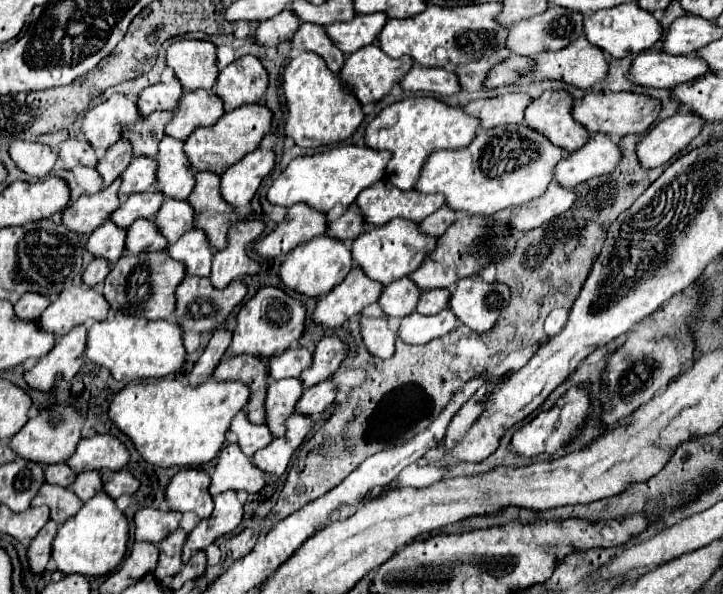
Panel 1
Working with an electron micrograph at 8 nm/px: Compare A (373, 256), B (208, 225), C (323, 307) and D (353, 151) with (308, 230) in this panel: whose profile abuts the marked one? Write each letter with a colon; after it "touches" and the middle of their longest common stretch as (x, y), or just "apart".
A: apart
B: apart
C: apart
D: touches (308, 206)

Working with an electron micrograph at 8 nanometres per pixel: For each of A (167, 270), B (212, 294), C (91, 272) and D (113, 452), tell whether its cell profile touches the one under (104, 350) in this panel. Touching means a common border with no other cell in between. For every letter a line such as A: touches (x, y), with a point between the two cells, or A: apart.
A: touches (141, 316)
B: touches (178, 324)
C: apart
D: apart

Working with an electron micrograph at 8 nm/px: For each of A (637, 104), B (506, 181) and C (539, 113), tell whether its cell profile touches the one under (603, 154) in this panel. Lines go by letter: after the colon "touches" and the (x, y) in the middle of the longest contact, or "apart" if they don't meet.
A: touches (599, 132)
B: touches (556, 165)
C: touches (581, 146)

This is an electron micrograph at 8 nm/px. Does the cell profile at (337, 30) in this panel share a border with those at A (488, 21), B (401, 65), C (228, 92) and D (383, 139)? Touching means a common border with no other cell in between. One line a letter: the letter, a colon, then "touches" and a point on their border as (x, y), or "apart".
A: touches (380, 31)
B: touches (359, 48)
C: apart
D: apart

